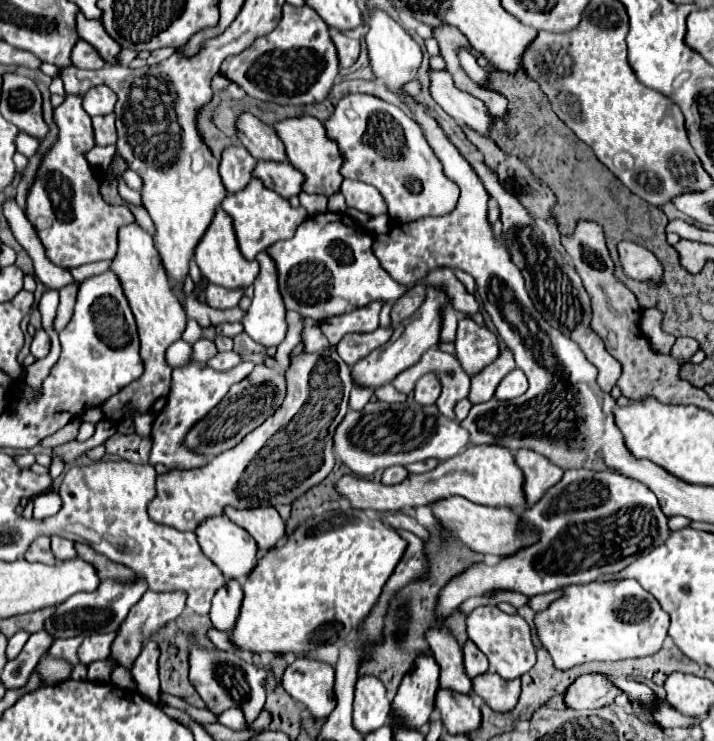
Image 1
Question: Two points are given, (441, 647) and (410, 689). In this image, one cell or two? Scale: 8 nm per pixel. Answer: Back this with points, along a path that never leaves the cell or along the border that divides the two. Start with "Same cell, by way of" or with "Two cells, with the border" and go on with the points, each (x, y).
Two cells, with the border (429, 652), (432, 652), (434, 659), (436, 659), (436, 663), (440, 666), (439, 688)

